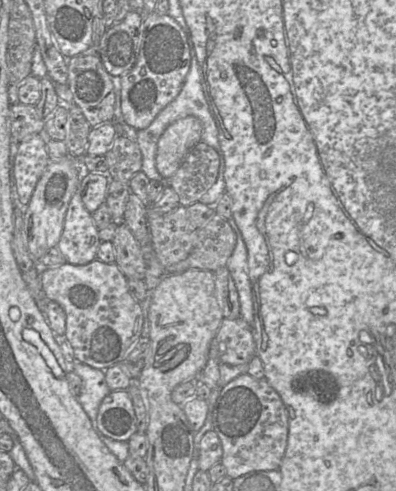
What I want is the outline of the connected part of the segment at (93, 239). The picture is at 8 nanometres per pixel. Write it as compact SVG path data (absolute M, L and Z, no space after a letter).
M76 192L69 203L57 244L65 261L73 265L85 265L96 260L102 242L98 232L92 213L85 208L80 192Z

